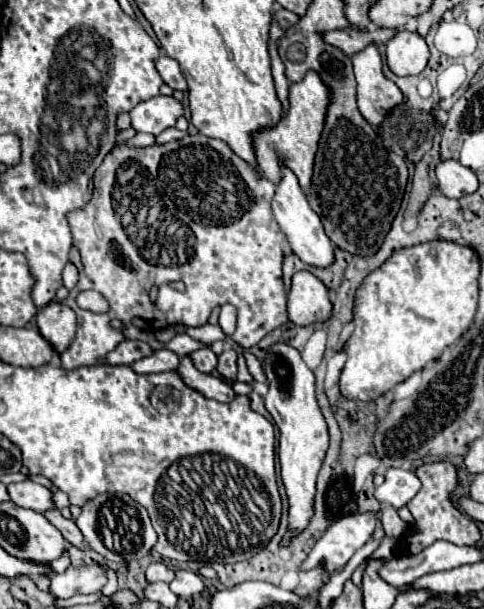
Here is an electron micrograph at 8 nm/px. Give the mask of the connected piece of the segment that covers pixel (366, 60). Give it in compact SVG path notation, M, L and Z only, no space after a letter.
M367 46L365 50L353 54L351 60L357 78L359 110L369 124L379 126L387 114L403 102L403 94L391 80L383 76L377 46Z

